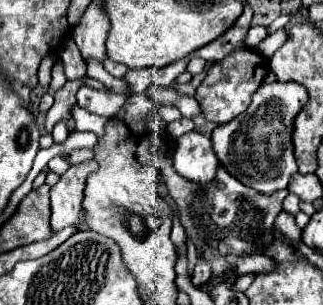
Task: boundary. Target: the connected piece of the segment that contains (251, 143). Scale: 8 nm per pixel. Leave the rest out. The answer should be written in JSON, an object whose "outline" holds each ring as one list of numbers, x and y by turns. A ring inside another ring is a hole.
{"outline":[[272,81,260,85,254,93,246,117,236,117,230,123,218,125,212,133,212,145,220,163,242,183,250,183,256,191,270,195,288,187,290,177,296,173,292,131,294,117,306,105,306,87,296,81]]}

